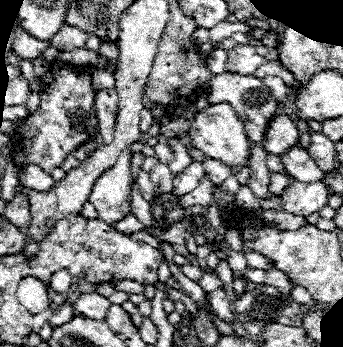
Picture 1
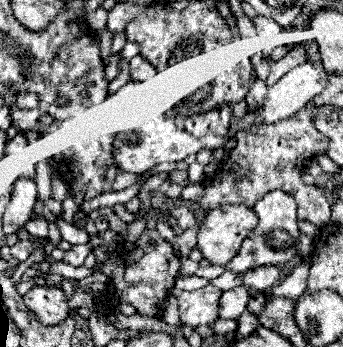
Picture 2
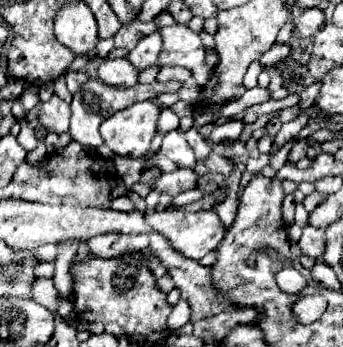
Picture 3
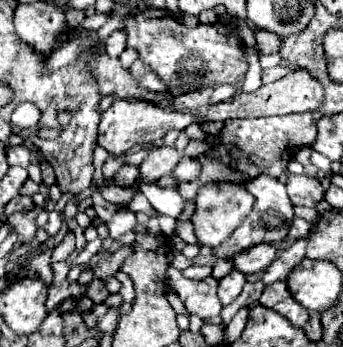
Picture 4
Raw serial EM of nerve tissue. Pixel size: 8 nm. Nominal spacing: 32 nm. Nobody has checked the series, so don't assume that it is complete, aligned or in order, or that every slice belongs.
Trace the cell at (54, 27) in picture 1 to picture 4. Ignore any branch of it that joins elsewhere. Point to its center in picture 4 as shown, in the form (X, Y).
(284, 8)

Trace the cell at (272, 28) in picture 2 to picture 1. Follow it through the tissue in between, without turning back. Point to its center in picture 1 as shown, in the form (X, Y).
(68, 37)

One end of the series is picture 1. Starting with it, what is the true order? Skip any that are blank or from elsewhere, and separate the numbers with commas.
1, 3, 4, 2

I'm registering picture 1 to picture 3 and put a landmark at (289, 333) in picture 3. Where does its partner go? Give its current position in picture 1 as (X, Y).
(9, 276)

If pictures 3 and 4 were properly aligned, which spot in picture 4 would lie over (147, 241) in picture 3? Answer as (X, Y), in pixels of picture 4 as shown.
(176, 100)

